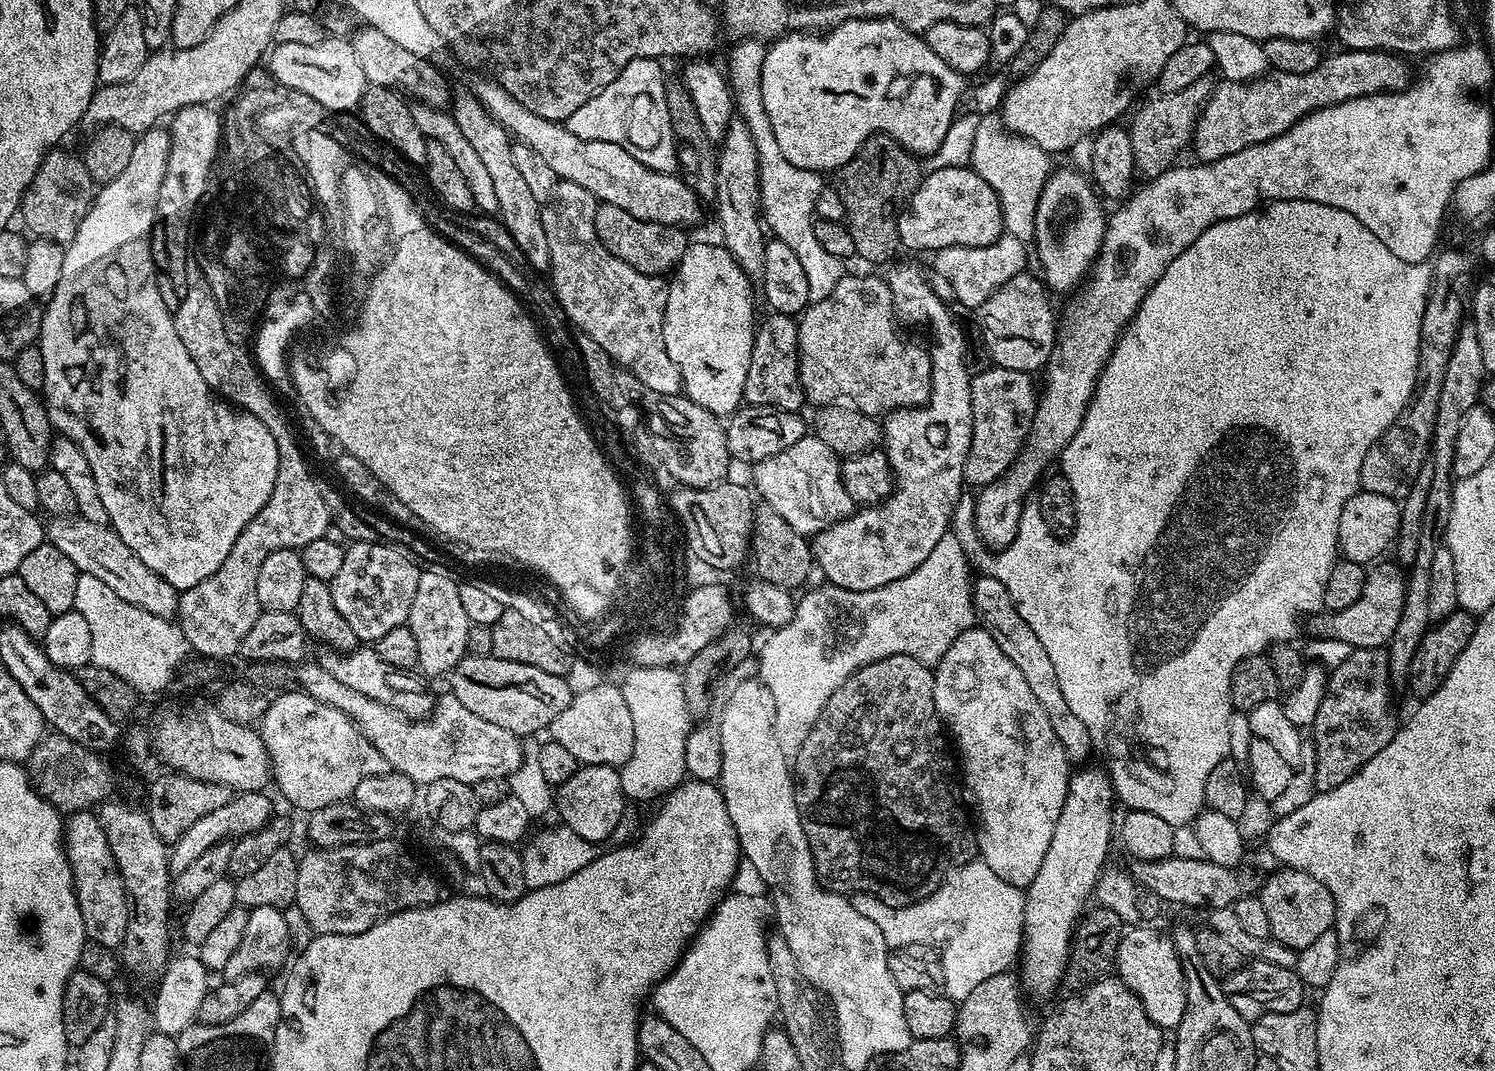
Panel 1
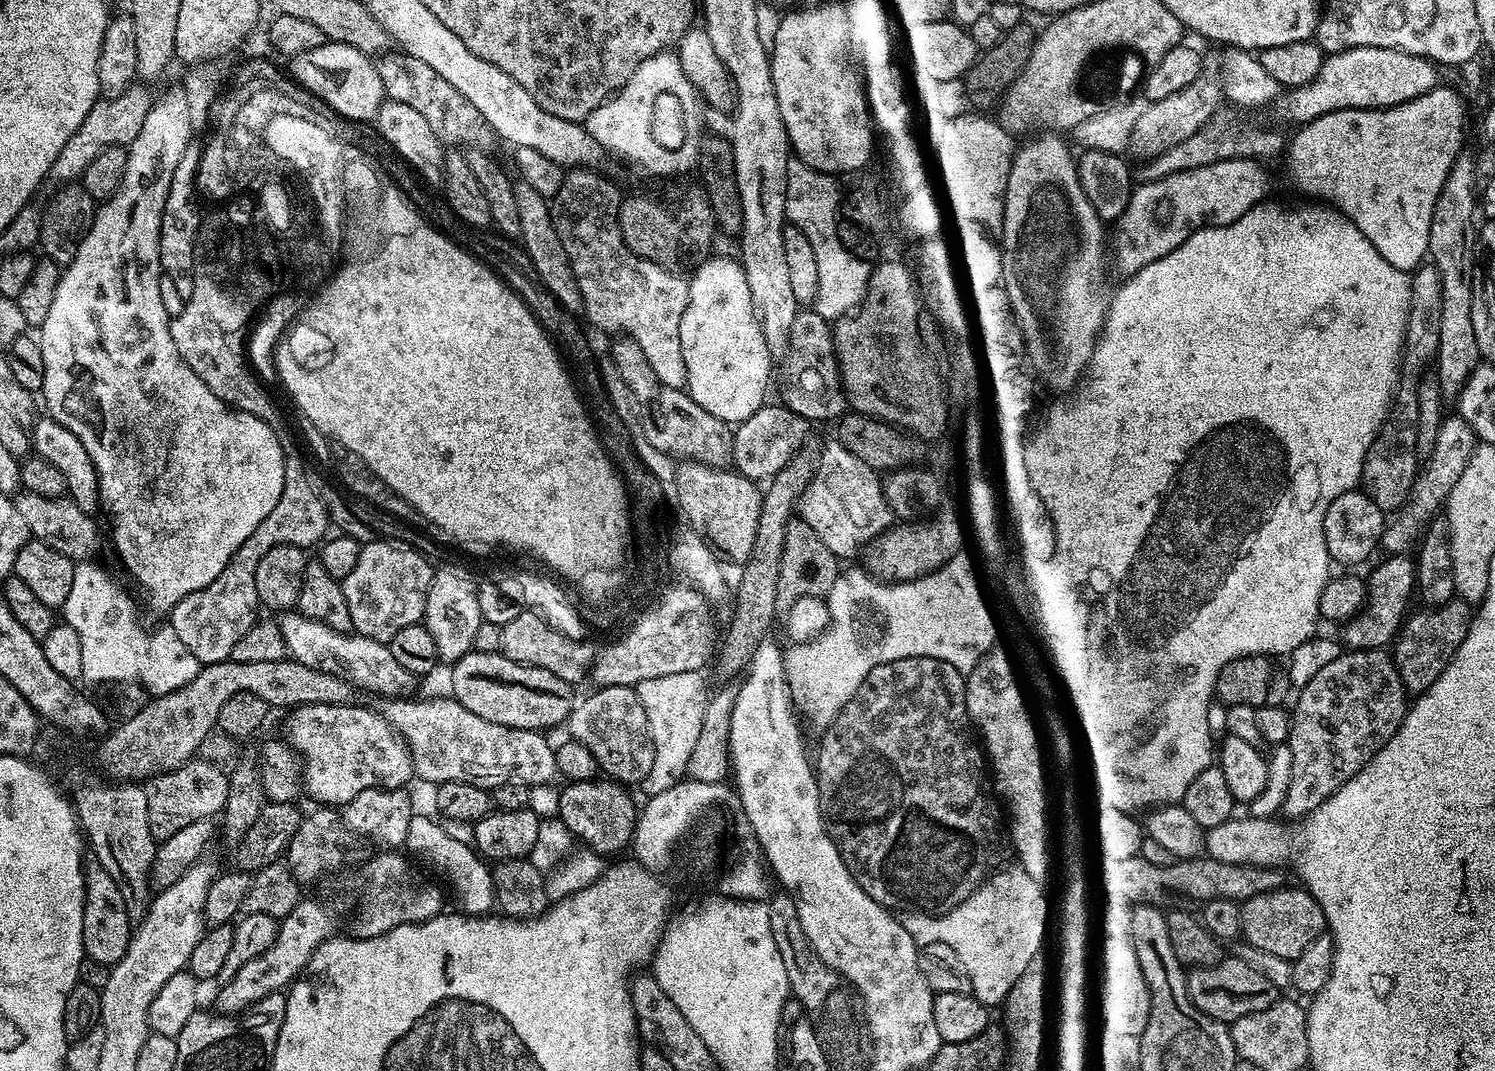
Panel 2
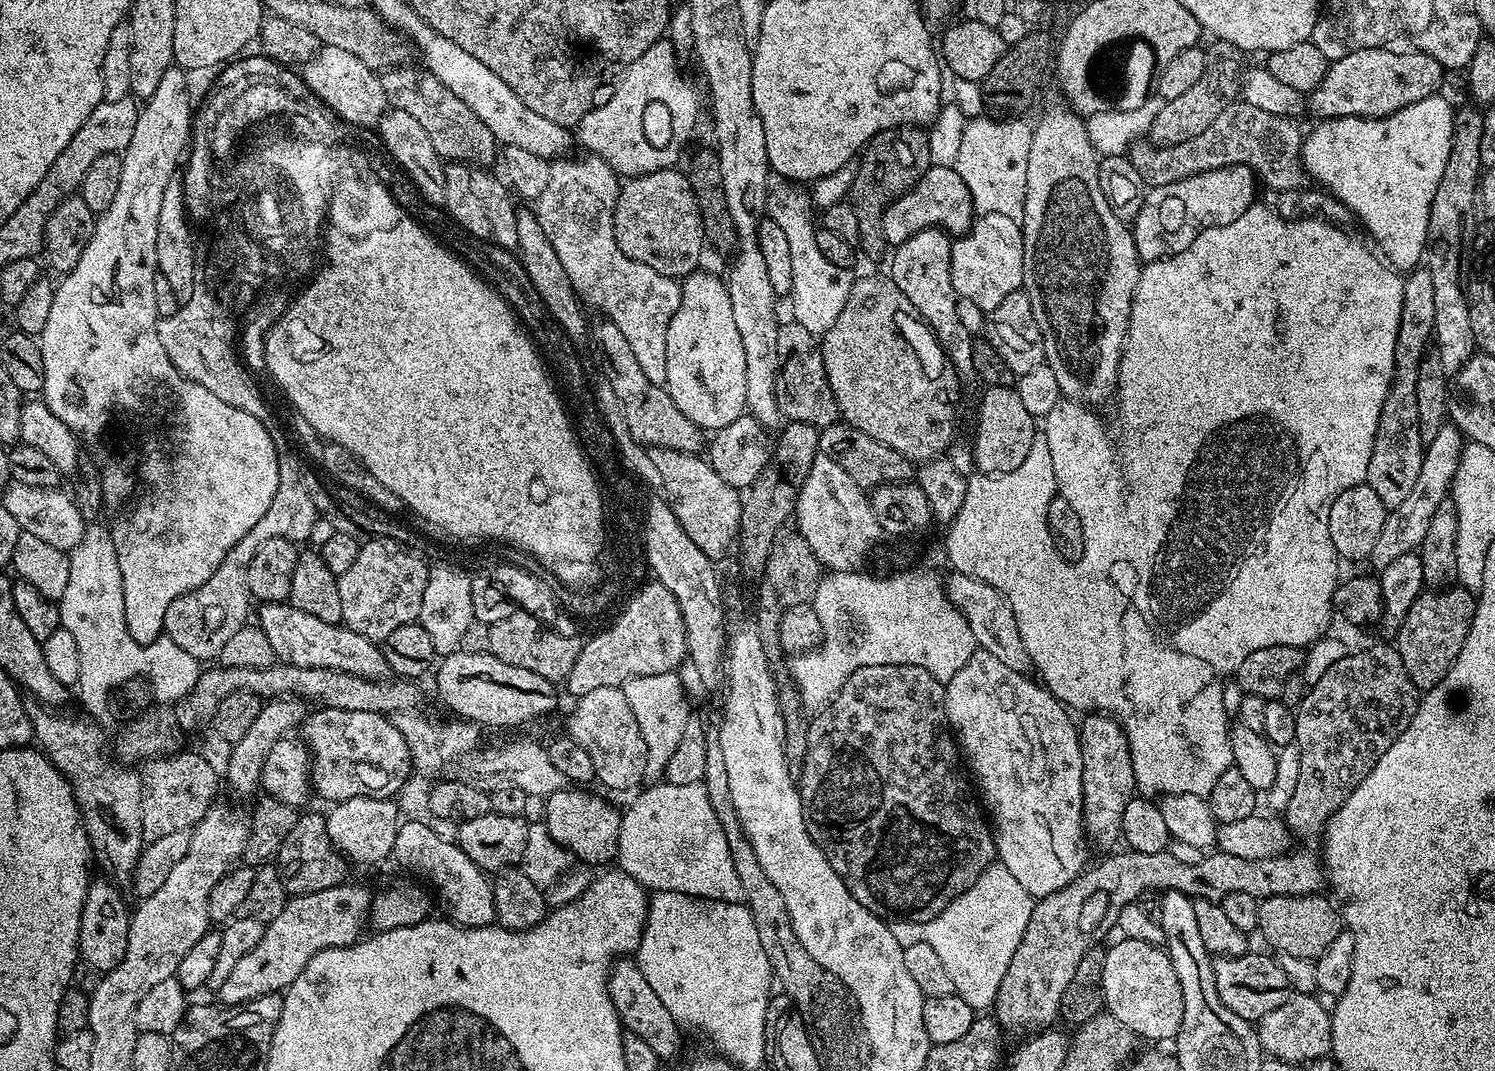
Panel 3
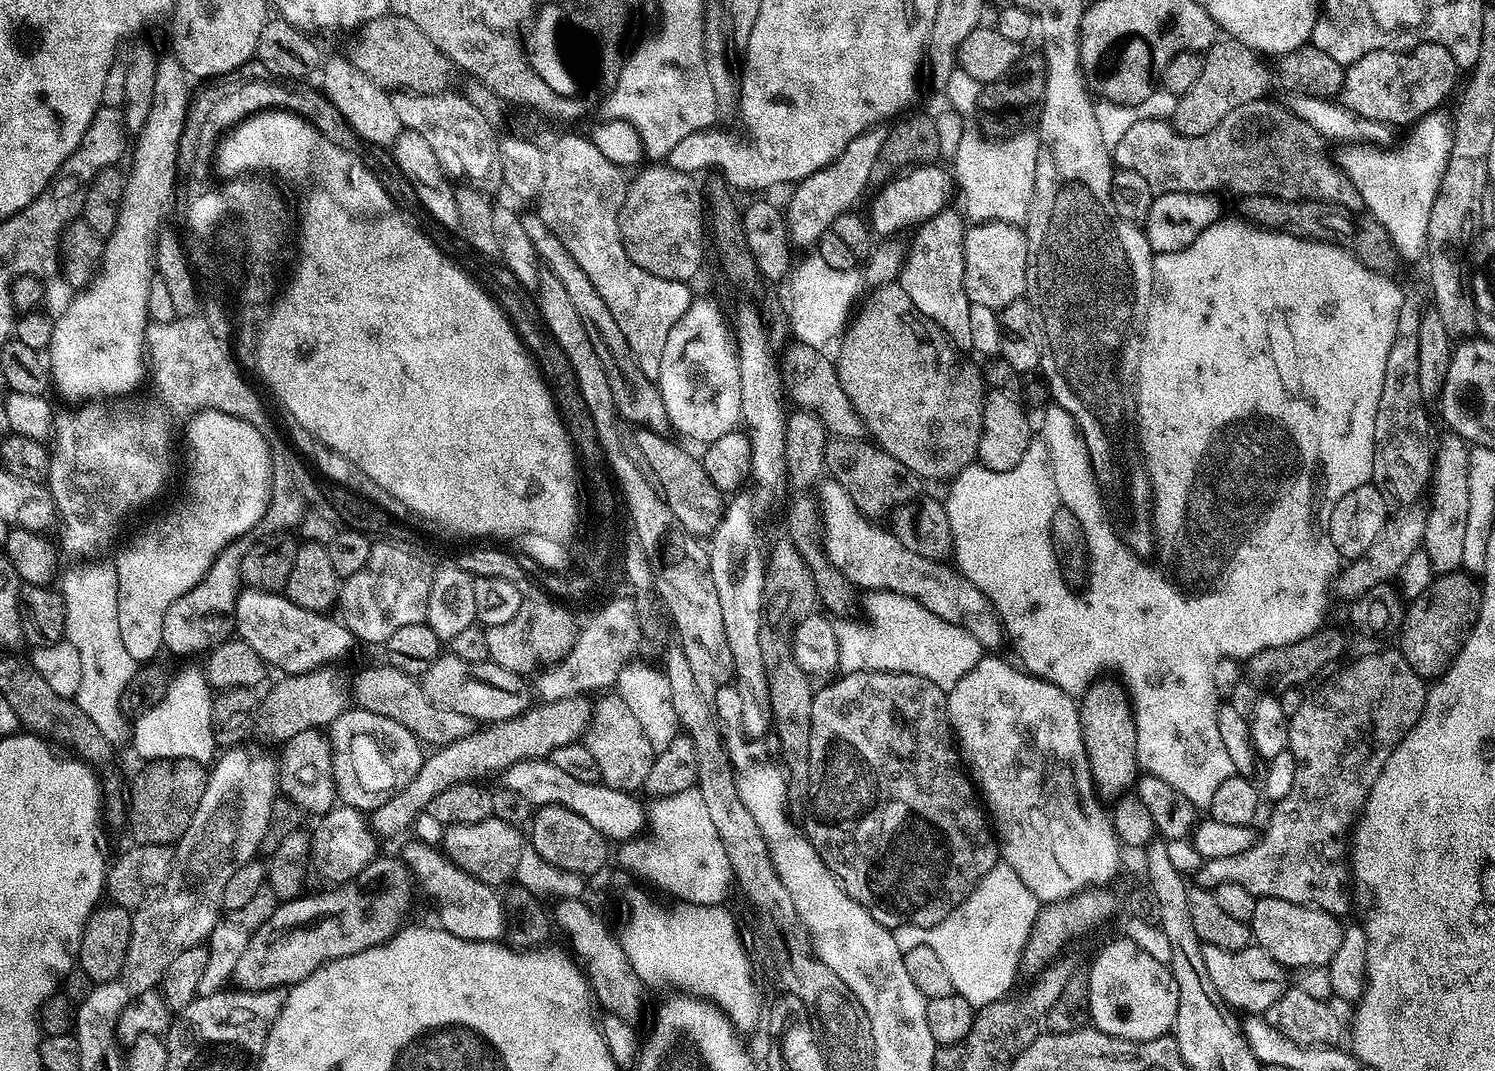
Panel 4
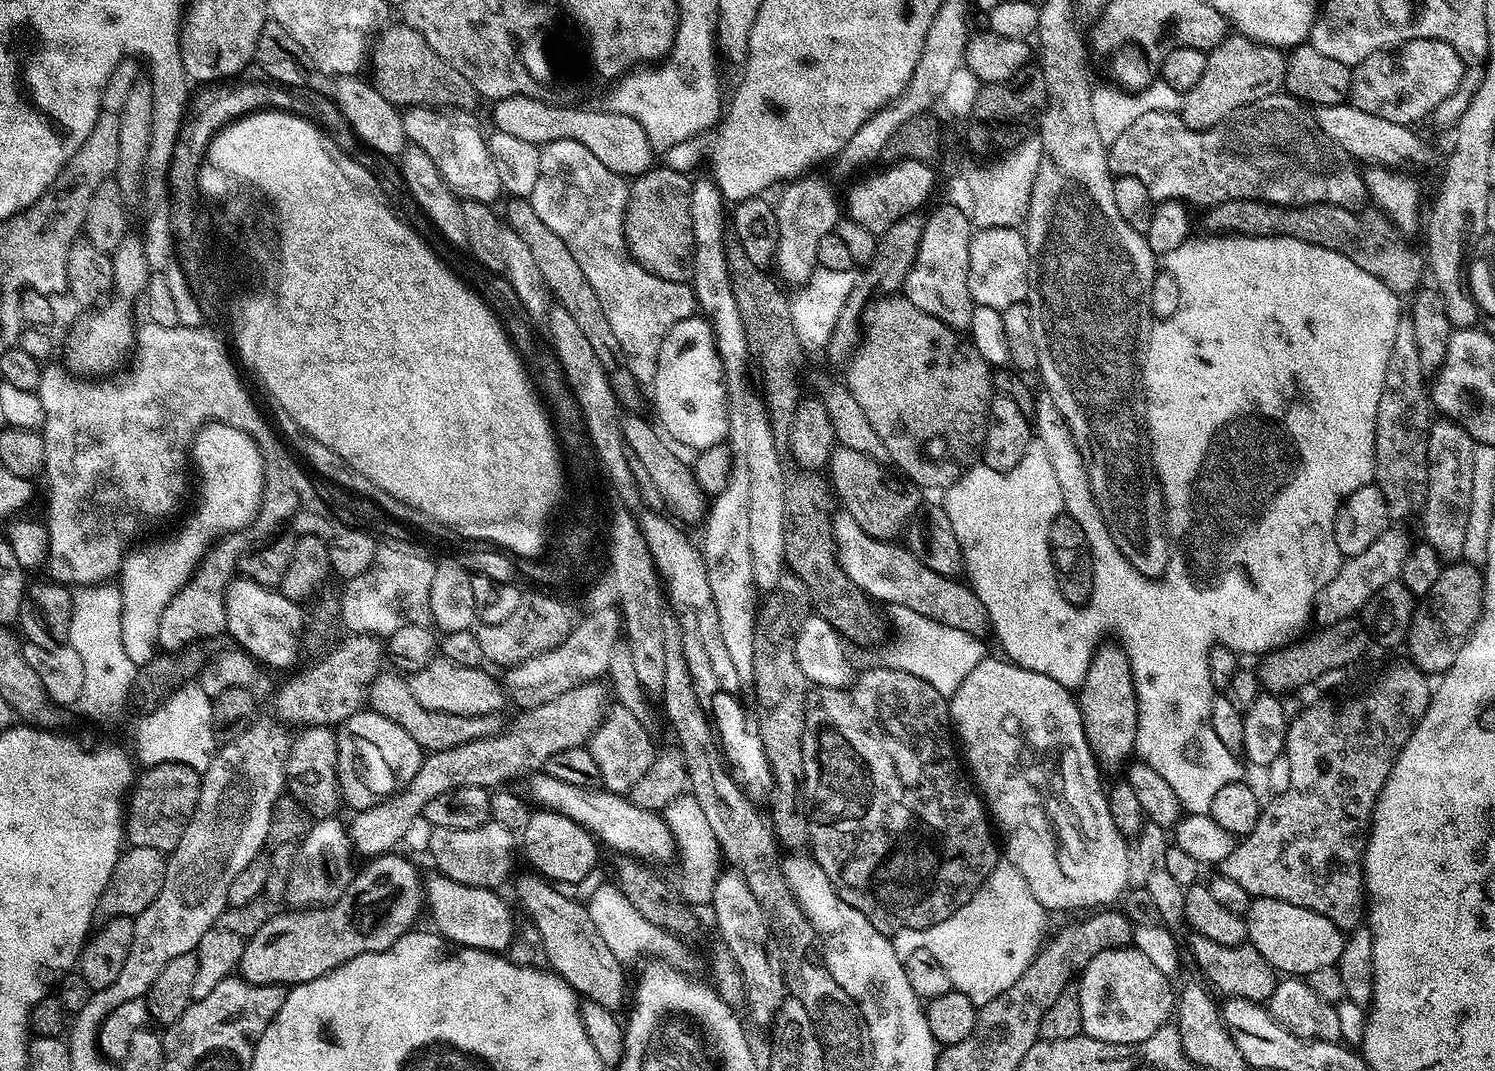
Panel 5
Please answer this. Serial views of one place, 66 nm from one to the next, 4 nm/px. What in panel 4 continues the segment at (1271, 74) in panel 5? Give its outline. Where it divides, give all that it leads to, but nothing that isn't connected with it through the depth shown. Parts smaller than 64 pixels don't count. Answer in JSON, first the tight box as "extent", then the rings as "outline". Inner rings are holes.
{"extent":[1170,38,1270,136],"outline":[[[1231,38],[1217,39],[1203,53],[1204,65],[1202,74],[1198,74],[1198,82],[1190,86],[1190,90],[1182,93],[1178,108],[1170,118],[1170,123],[1177,132],[1184,136],[1206,134],[1234,110],[1234,106],[1242,106],[1251,100],[1259,100],[1265,95],[1270,80],[1270,68],[1263,64],[1261,53],[1250,46]]]}

